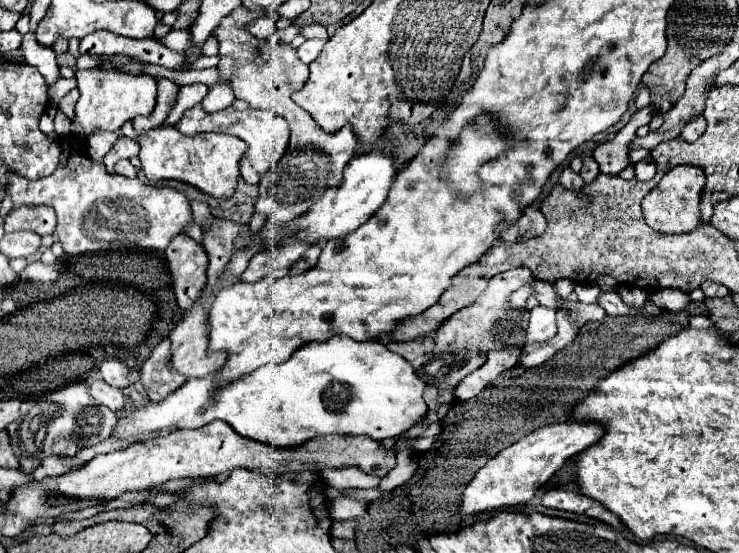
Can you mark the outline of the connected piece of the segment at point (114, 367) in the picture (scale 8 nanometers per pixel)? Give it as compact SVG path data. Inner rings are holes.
M103 360L101 366L101 378L109 384L109 386L115 386L115 388L127 388L131 386L129 378L125 374L129 374L129 368L125 364L121 364L119 360Z

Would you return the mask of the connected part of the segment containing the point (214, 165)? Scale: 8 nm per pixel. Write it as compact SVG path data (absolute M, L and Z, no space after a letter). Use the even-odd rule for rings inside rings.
M163 126L149 130L145 136L139 136L139 146L139 160L143 164L141 170L147 180L187 182L189 186L219 200L229 200L235 194L239 180L239 160L245 150L245 142L241 142L237 136L203 132L199 136L185 138L173 126Z

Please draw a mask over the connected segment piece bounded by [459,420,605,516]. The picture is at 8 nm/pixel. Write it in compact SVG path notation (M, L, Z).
M571 420L563 424L543 426L533 434L527 434L521 442L509 446L495 458L491 458L469 482L463 492L463 502L459 508L459 516L473 516L477 512L499 510L507 506L527 504L535 492L573 456L591 448L601 440L605 428L599 422L581 422Z

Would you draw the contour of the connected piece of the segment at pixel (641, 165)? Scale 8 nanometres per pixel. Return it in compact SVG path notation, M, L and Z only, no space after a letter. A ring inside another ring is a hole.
M653 158L639 160L633 168L635 168L635 178L637 180L651 180L653 174L655 174L655 162L653 162Z

